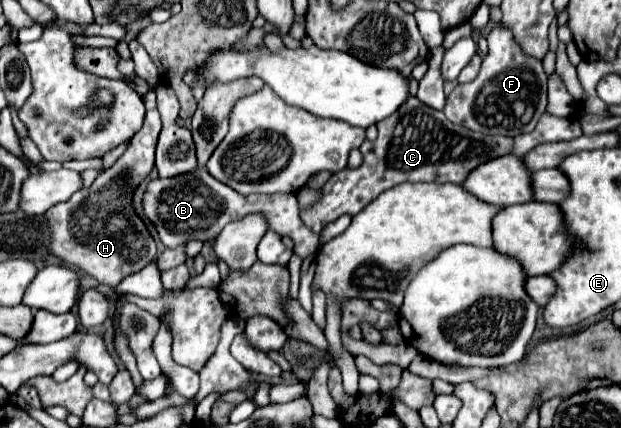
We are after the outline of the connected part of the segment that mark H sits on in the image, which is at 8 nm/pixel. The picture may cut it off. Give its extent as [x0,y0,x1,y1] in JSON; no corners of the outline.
[45,109,161,286]

